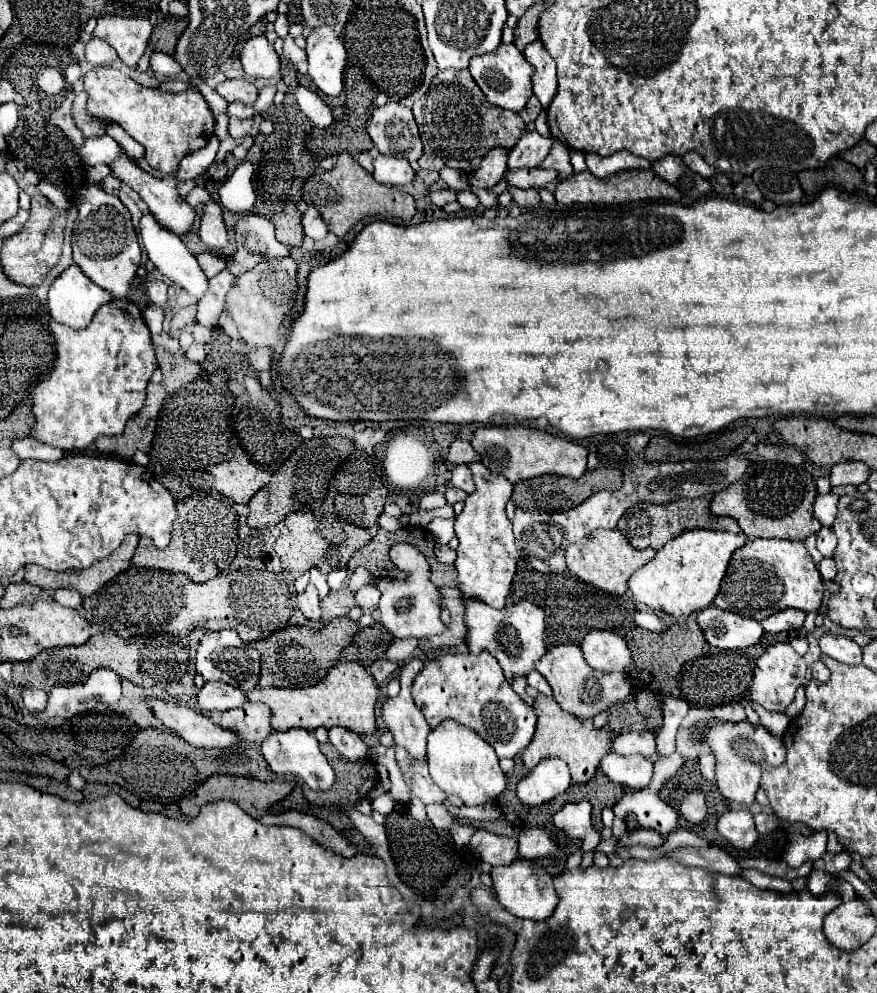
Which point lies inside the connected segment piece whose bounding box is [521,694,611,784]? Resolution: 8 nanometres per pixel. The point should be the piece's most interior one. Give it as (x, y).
(558, 735)

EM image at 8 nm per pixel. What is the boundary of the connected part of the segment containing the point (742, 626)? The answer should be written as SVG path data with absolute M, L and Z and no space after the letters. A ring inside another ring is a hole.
M709 606L697 618L707 642L719 650L741 650L755 646L763 634L757 620L737 616L733 612Z

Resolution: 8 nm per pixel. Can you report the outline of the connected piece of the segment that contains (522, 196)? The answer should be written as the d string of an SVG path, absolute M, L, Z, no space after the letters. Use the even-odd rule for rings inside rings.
M509 188L509 194L513 196L513 200L521 206L521 208L537 208L541 204L539 192L535 188L527 188L527 190L519 190L519 188Z

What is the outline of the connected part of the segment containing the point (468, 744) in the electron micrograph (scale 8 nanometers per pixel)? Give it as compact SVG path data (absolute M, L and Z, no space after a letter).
M443 720L429 732L427 738L427 764L433 782L445 792L455 794L465 806L479 806L495 800L505 790L505 774L499 768L495 750L471 728L455 720Z

